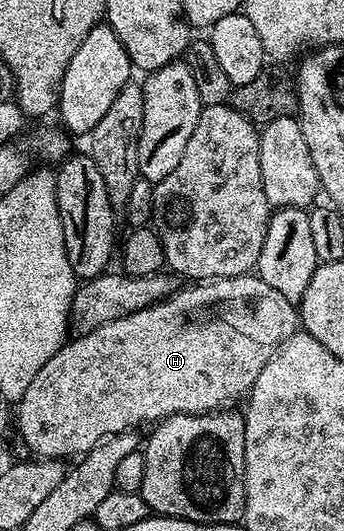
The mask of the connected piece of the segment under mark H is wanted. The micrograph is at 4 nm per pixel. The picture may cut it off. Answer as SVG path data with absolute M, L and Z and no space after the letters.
M241 274L235 278L202 280L197 284L187 286L190 286L187 290L175 289L174 293L163 302L156 302L140 312L132 312L127 318L112 320L92 332L71 337L66 345L58 349L56 356L52 356L52 360L44 364L44 368L36 372L32 384L28 384L24 396L16 403L16 430L18 426L17 433L30 449L31 455L39 459L70 460L73 454L84 456L93 446L100 445L113 434L125 434L131 428L138 428L134 426L142 426L145 422L157 424L164 418L171 418L174 414L208 414L233 407L249 395L252 384L256 384L256 376L264 372L264 364L268 364L268 360L272 360L272 356L279 350L282 343L287 342L299 329L299 307L289 302L284 296L280 296L276 288L268 288L268 284L264 284L264 280L257 276Z

